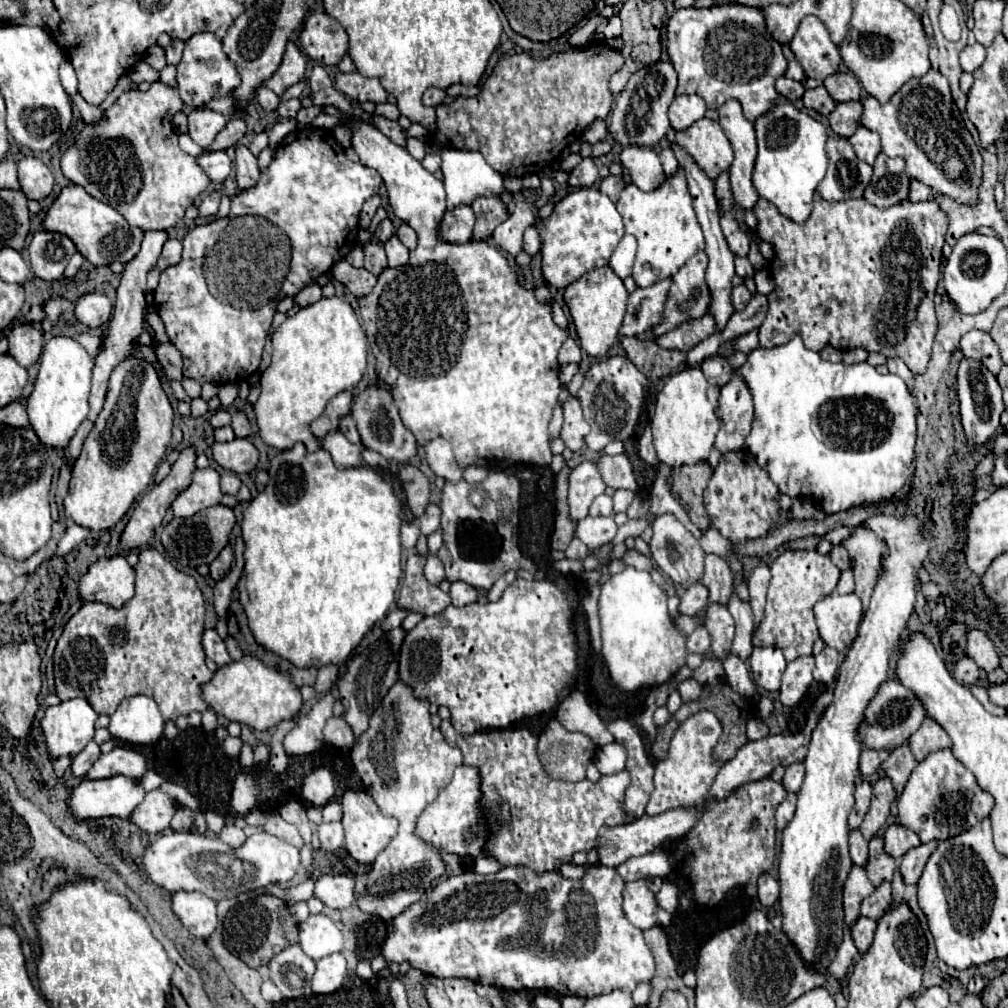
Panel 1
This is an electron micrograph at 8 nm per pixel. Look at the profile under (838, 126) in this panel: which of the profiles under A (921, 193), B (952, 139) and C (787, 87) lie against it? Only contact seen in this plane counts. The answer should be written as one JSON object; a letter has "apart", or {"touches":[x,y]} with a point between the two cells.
{"A":"apart","B":{"touches":[861,112]},"C":"apart"}

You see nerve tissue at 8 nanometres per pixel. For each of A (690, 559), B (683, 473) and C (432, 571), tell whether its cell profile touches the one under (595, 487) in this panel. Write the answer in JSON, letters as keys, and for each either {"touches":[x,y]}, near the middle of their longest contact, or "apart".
{"A":"apart","B":"apart","C":"apart"}

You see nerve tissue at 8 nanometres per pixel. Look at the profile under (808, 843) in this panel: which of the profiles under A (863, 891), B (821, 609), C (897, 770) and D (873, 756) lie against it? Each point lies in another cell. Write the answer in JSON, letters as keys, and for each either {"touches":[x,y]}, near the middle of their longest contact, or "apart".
{"A":{"touches":[842,897]},"B":{"touches":[857,630]},"C":"apart","D":{"touches":[859,759]}}

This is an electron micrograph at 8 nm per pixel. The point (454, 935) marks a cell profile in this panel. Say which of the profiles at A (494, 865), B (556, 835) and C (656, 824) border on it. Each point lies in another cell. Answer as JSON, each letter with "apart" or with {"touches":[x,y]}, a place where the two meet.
{"A":{"touches":[487,873]},"B":{"touches":[531,868]},"C":{"touches":[606,866]}}

